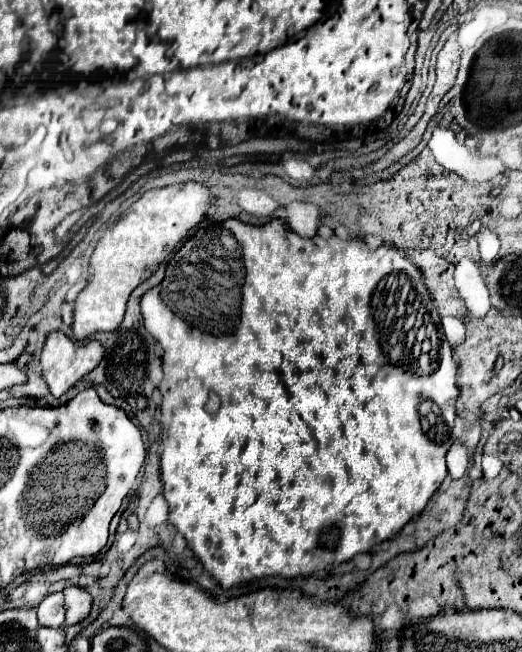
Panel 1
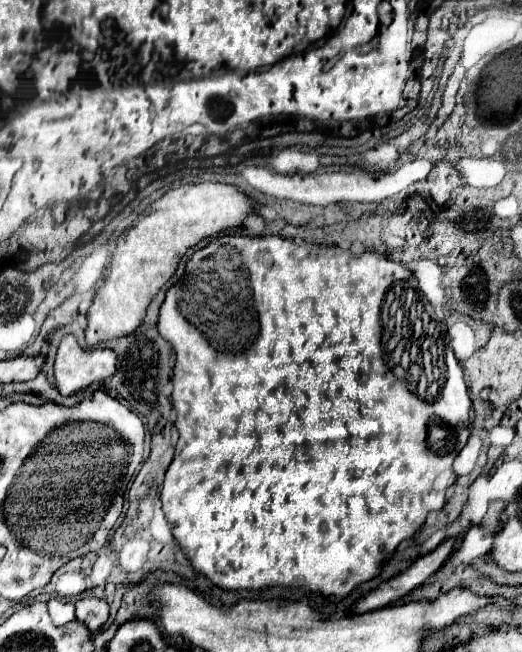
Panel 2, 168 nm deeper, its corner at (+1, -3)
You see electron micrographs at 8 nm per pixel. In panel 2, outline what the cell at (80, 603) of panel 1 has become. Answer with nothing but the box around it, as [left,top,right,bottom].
[76,598,110,630]

